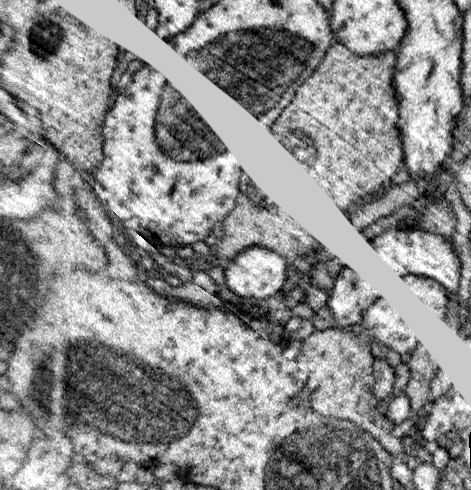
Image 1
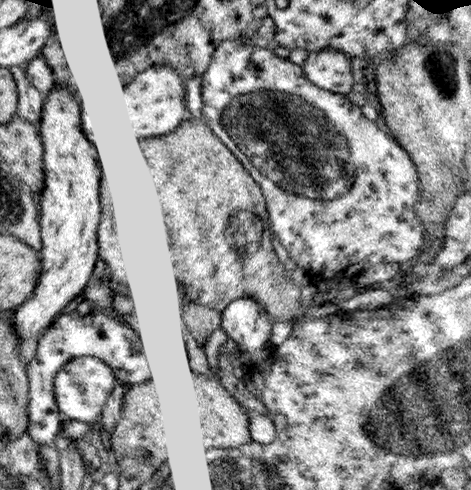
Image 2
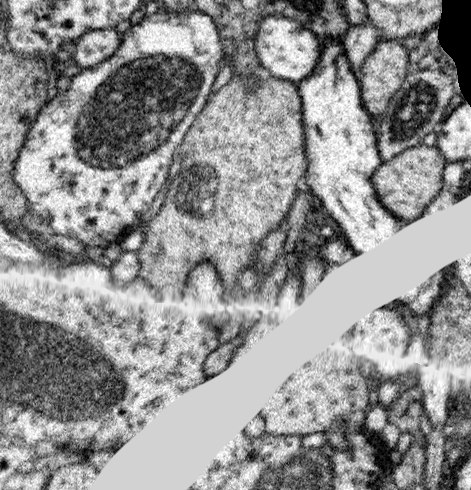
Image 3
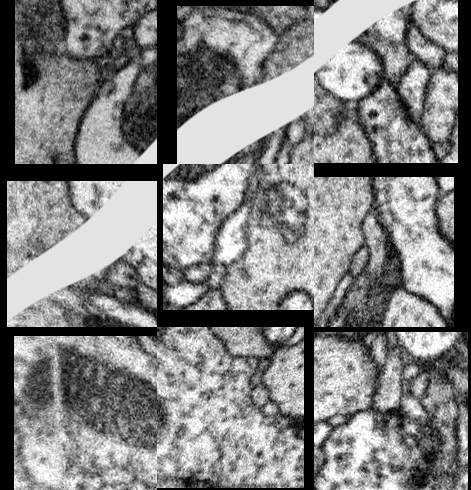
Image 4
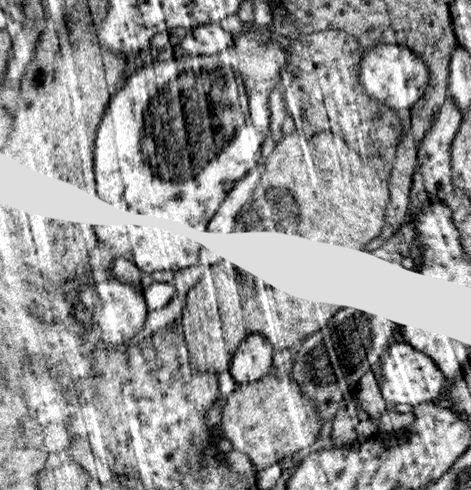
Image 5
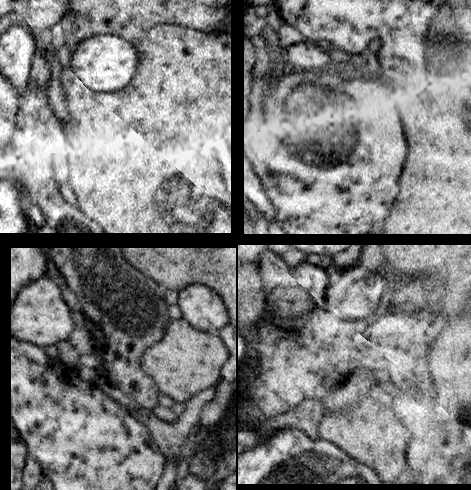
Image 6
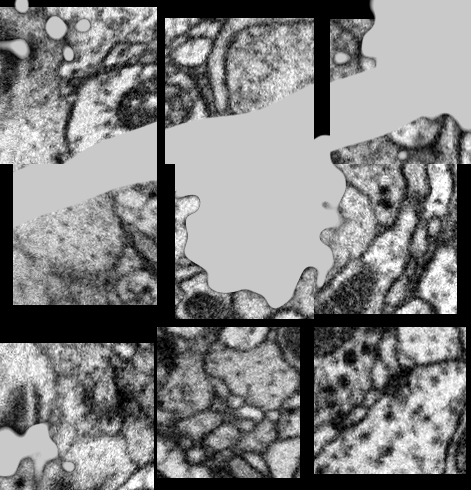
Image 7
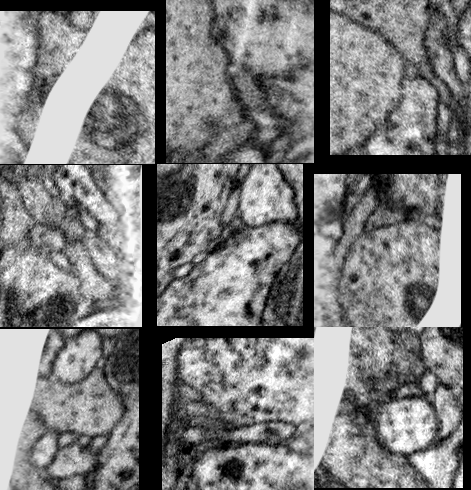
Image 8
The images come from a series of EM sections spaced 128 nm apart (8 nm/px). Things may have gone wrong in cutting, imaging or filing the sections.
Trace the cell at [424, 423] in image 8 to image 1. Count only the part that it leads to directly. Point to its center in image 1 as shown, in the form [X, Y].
[368, 19]

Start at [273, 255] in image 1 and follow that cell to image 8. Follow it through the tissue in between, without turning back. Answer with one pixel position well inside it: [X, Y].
[75, 364]

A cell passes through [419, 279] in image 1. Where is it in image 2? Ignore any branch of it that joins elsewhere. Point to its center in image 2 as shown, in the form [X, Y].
[80, 388]

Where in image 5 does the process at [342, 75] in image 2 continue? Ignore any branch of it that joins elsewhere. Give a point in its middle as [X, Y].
[212, 40]

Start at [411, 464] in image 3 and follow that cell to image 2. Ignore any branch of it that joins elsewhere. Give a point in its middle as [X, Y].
[71, 470]

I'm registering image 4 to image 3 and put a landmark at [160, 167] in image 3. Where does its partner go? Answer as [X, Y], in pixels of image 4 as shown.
[242, 175]

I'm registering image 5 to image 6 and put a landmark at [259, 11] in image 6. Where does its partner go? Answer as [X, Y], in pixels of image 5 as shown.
[264, 9]

